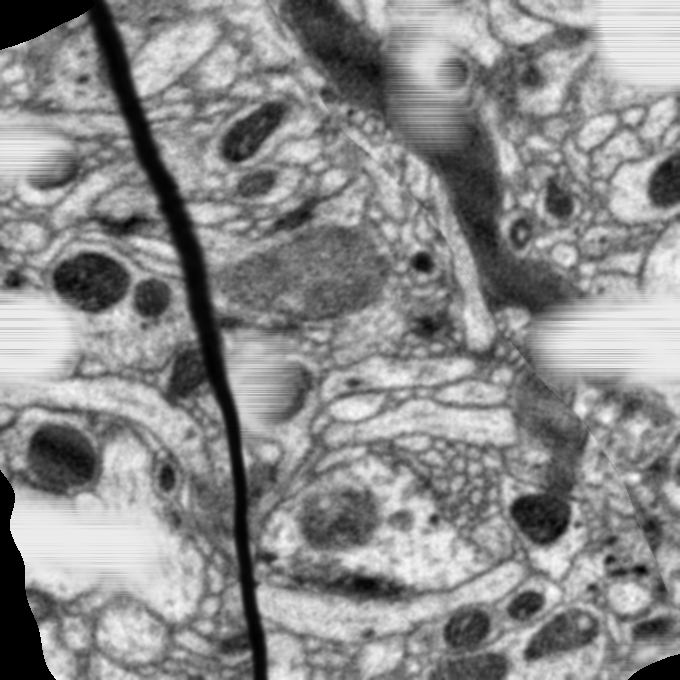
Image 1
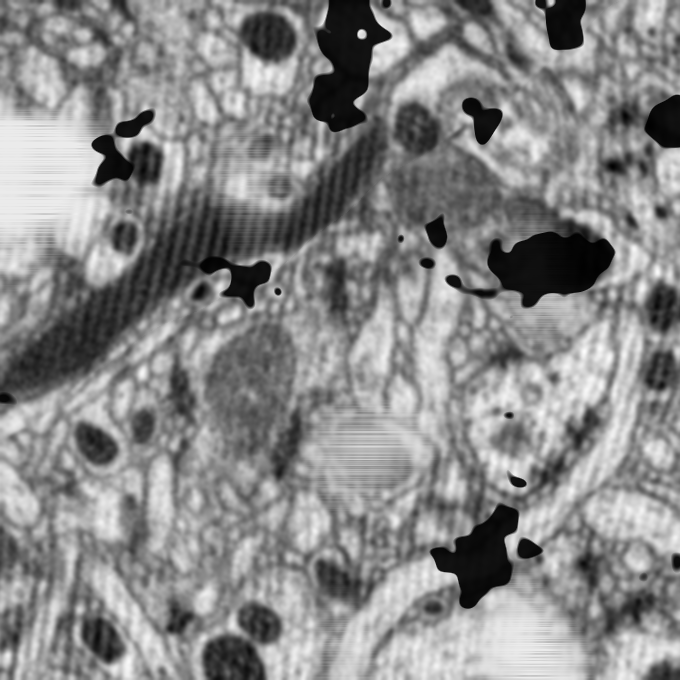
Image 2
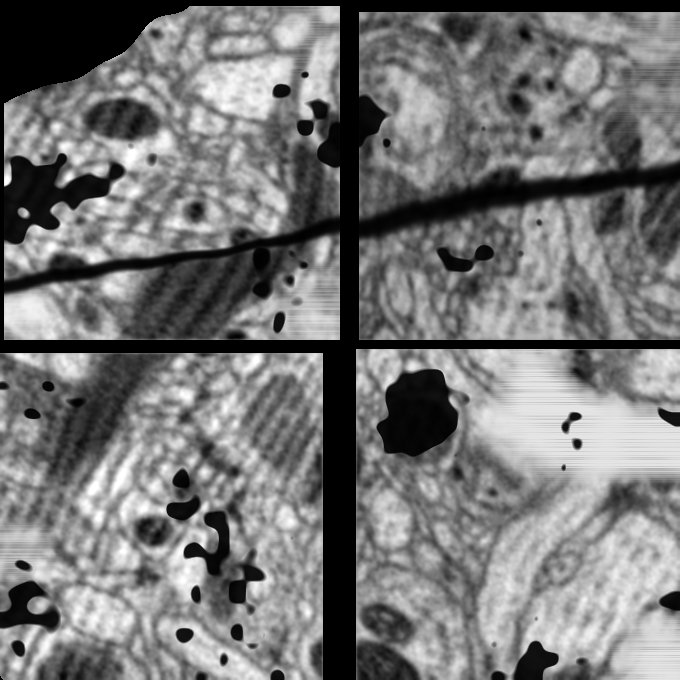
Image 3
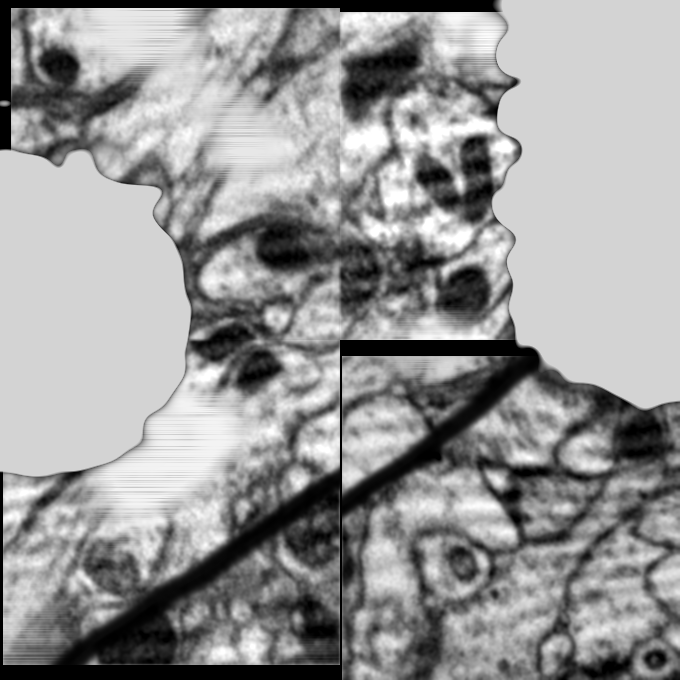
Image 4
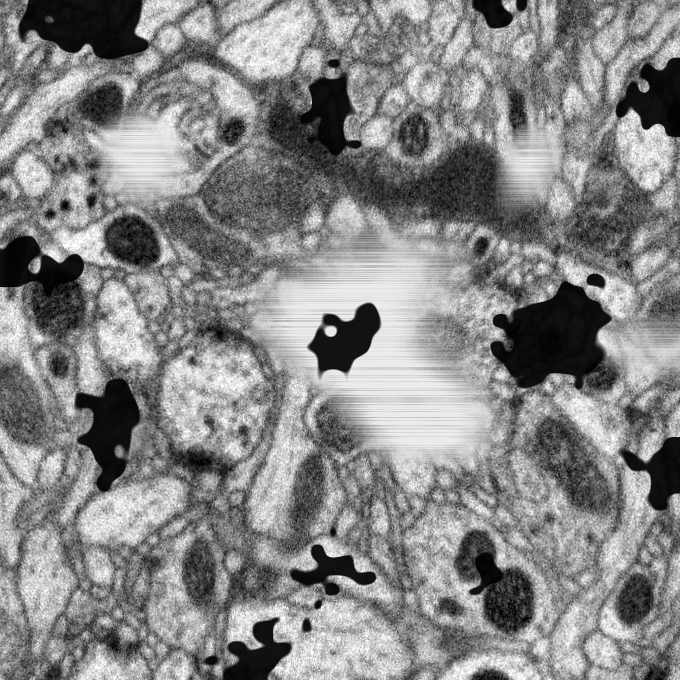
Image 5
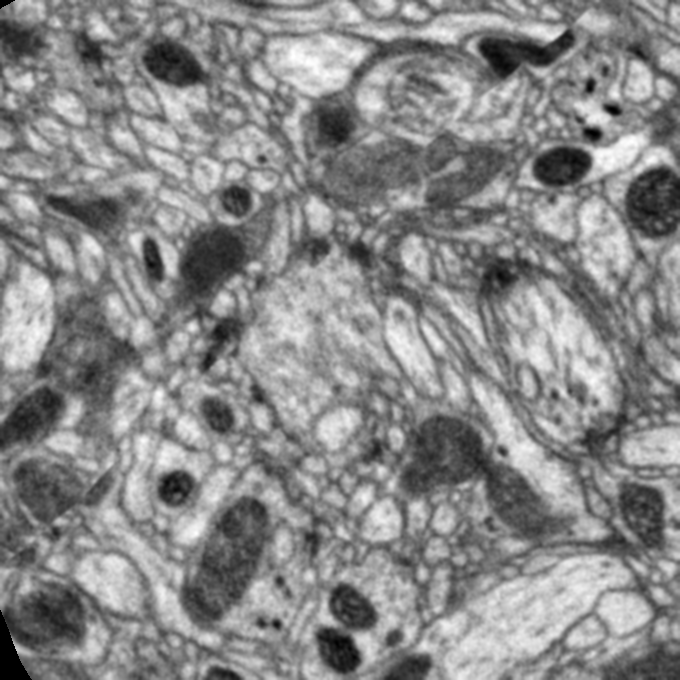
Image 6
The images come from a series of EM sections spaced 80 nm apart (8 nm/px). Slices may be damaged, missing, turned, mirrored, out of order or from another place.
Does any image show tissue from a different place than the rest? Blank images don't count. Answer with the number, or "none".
4

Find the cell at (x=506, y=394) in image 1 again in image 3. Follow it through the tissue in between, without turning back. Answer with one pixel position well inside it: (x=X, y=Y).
(x=401, y=292)

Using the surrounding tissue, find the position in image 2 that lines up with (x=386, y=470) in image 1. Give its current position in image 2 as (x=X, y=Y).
(x=477, y=390)

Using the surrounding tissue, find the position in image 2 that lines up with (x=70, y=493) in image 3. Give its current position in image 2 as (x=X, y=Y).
(x=24, y=395)

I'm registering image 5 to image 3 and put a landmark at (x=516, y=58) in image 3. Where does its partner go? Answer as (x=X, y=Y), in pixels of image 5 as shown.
(x=80, y=145)

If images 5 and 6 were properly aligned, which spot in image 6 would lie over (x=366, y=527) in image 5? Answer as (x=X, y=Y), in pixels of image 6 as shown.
(x=451, y=547)

